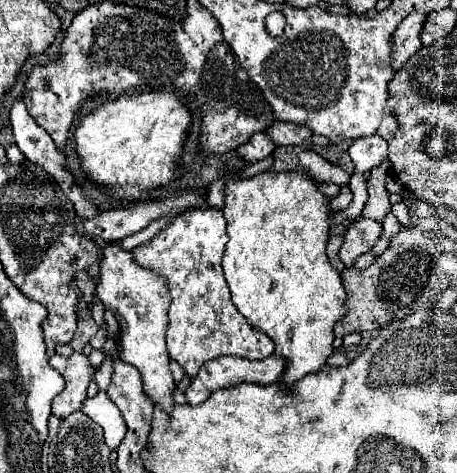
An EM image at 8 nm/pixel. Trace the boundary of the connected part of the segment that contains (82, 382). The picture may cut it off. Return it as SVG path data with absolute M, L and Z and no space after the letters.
M73 353L71 357L53 355L49 359L51 367L55 367L63 379L65 389L53 399L51 409L57 419L65 419L75 411L81 411L83 401L87 399L87 387L93 379L93 367L89 365L89 359L83 353Z

